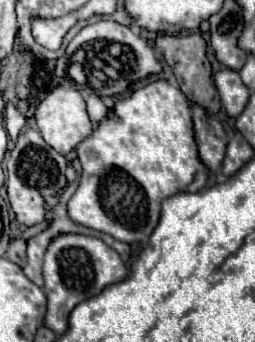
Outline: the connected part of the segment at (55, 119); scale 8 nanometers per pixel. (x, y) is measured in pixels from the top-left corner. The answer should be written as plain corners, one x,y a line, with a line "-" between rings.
58,86
54,88
42,102
40,106
36,108
36,124
38,124
38,130
44,138
44,142
48,146
52,146
58,154
68,154
70,150
74,150
86,136
90,136
92,132
92,122
88,118
88,112
86,112
86,102
84,98
80,96
80,92
76,90
68,90
64,86

